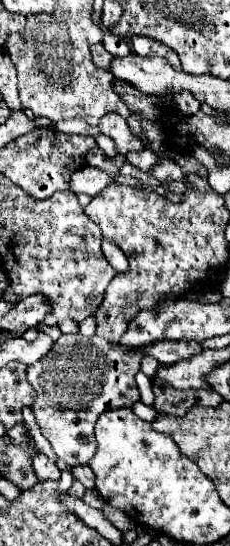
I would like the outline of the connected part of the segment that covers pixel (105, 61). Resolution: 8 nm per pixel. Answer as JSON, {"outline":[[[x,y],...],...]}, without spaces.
{"outline":[[[95,45],[93,51],[91,51],[91,55],[93,55],[93,63],[95,63],[97,67],[101,67],[101,69],[105,69],[105,71],[111,69],[111,59],[113,59],[113,55],[111,55],[109,51],[105,51],[103,45]]]}

